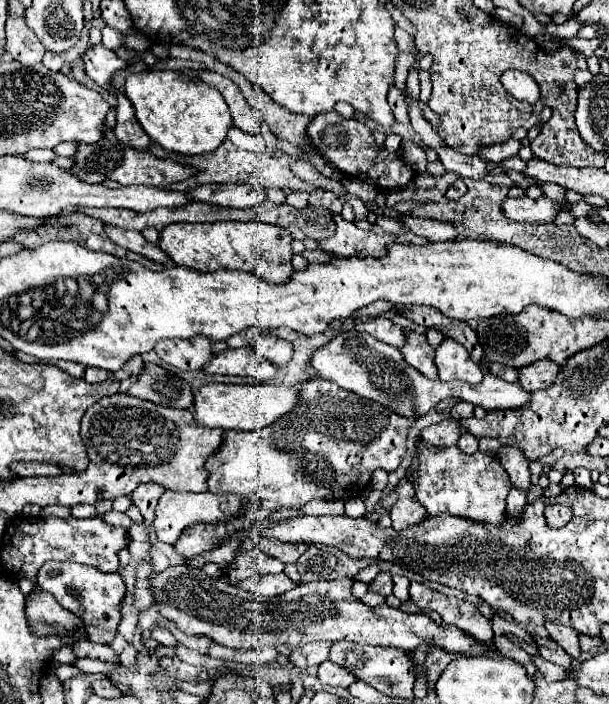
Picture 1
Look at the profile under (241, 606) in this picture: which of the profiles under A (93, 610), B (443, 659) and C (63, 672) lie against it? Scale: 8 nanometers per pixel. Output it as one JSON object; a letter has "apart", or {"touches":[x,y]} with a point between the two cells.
{"A":"apart","B":{"touches":[443,650]},"C":"apart"}

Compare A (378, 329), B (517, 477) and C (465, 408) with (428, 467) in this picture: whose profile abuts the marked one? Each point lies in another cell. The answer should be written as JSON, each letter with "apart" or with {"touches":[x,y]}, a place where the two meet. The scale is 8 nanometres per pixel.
{"A":"apart","B":{"touches":[504,469]},"C":"apart"}

